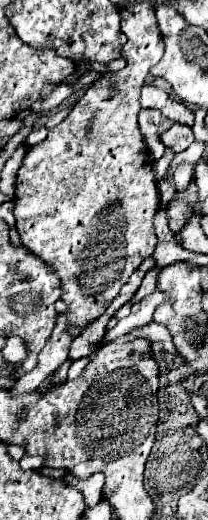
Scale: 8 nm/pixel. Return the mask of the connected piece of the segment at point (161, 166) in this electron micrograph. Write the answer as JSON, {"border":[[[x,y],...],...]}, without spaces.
{"border":[[[165,150],[165,156],[163,158],[159,158],[159,160],[155,160],[155,178],[157,178],[157,182],[161,182],[163,180],[163,176],[165,176],[165,172],[167,172],[167,166],[169,166],[169,162],[173,160],[173,152],[171,150]]]}

